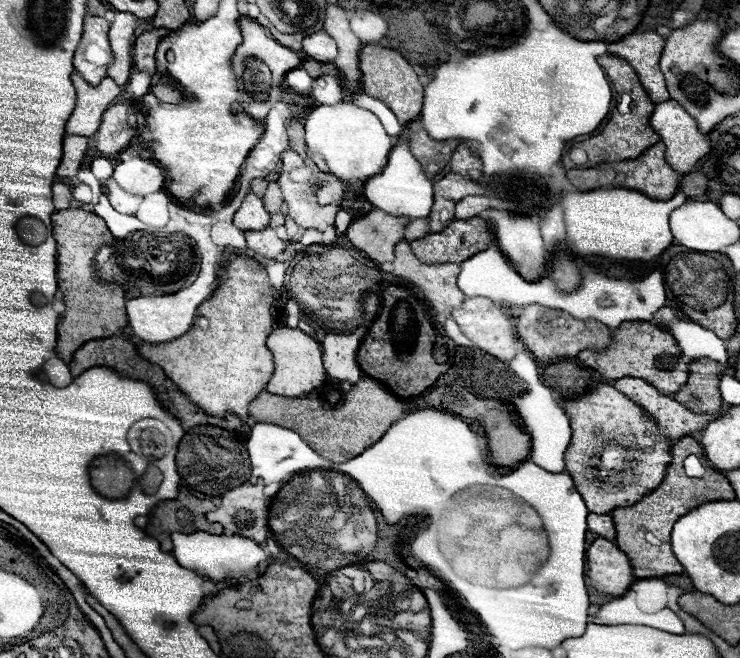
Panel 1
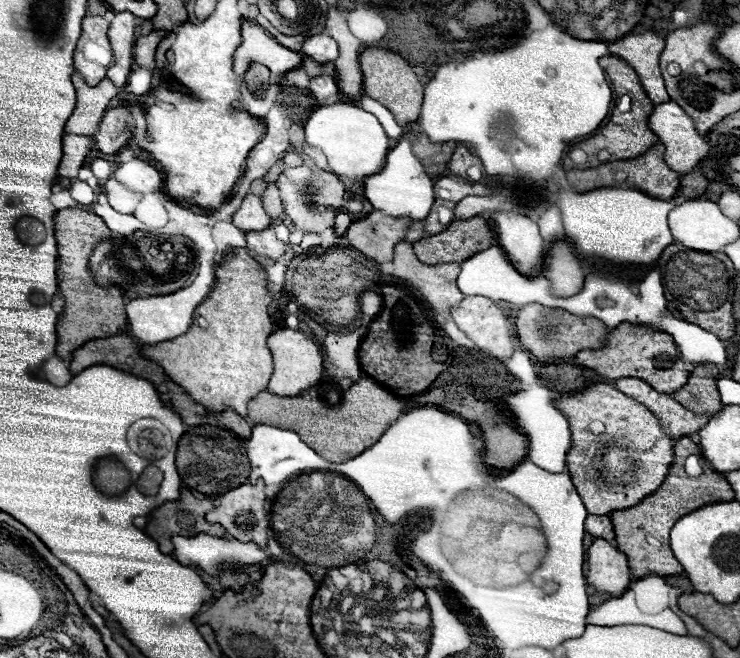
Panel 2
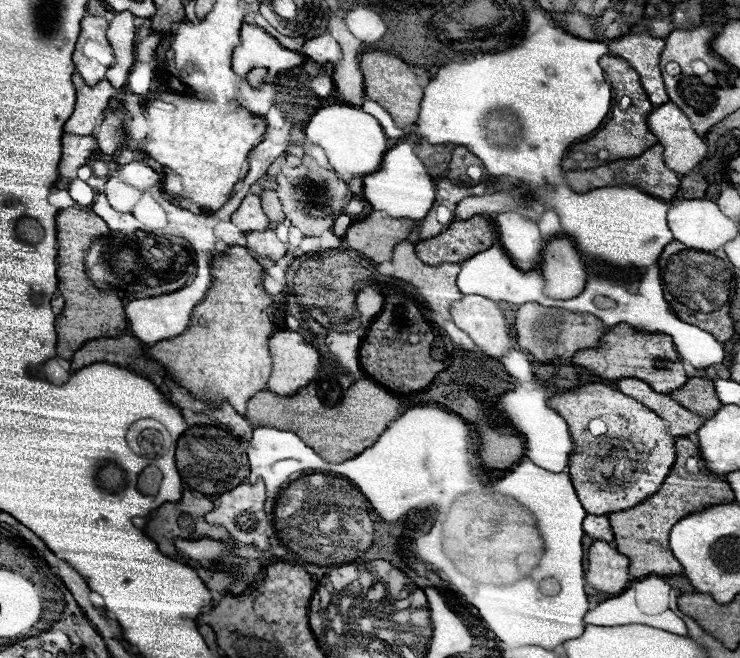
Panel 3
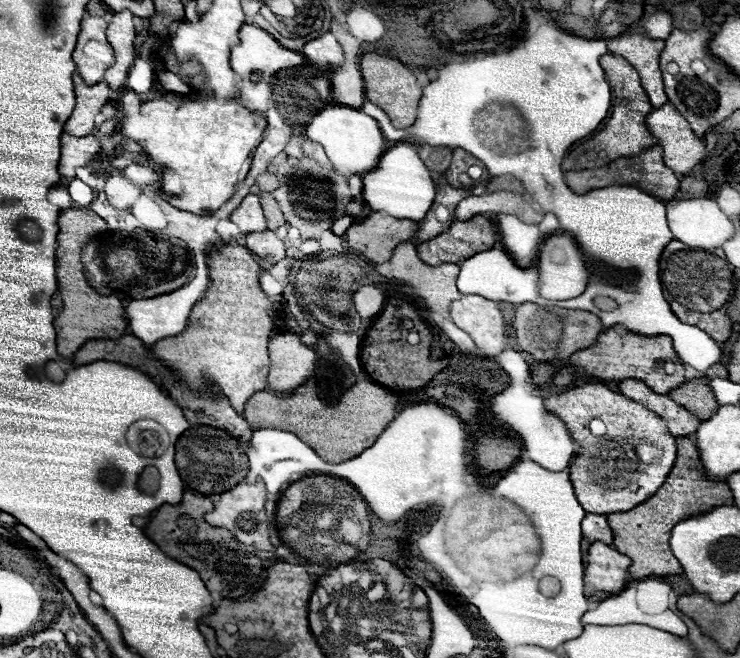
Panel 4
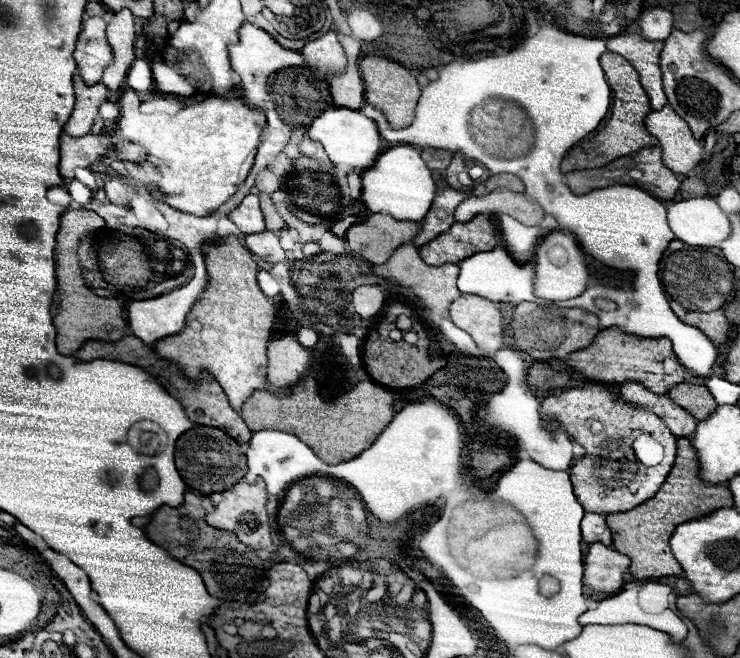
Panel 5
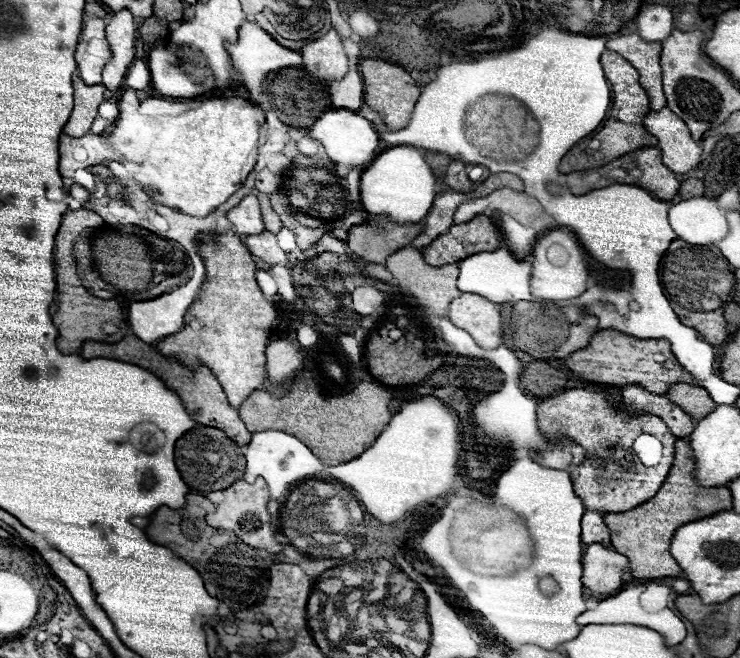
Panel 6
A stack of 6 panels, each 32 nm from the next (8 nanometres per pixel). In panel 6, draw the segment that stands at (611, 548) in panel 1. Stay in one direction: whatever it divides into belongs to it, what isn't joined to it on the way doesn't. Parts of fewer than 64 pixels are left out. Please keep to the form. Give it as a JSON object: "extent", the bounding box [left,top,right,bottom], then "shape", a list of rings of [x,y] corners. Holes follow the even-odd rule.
{"extent":[582,544,628,594],"shape":[[[590,544],[582,558],[584,576],[582,582],[592,592],[616,594],[622,588],[622,570],[628,566],[628,558],[604,548],[602,544]]]}

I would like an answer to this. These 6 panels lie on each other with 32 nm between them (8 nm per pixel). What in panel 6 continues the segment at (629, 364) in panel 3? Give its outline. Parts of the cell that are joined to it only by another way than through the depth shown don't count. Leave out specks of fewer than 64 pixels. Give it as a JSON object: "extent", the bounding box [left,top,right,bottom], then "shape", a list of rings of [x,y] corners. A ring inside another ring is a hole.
{"extent":[566,328,684,394],"shape":[[[612,328],[596,332],[588,348],[582,348],[570,354],[570,358],[566,360],[566,366],[580,380],[586,380],[586,382],[612,384],[612,386],[638,384],[652,394],[666,394],[670,390],[670,384],[680,382],[684,376],[684,368],[674,358],[668,340],[642,340]]]}

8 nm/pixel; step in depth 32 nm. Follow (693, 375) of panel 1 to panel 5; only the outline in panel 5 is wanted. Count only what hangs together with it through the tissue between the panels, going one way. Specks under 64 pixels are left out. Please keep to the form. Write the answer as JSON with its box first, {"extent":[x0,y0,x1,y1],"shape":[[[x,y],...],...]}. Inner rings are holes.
{"extent":[668,382,718,420],"shape":[[[688,382],[678,384],[668,392],[668,396],[678,406],[688,410],[696,420],[708,418],[718,408],[718,404],[716,404],[714,396],[710,394],[710,390],[702,384],[688,384]]]}

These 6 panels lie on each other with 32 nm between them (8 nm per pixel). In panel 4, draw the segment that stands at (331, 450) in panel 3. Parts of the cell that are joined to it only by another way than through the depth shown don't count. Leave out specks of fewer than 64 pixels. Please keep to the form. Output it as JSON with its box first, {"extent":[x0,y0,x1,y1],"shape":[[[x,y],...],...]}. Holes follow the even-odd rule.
{"extent":[244,380,398,464],"shape":[[[314,380],[300,386],[300,390],[294,390],[288,398],[278,398],[272,392],[256,392],[244,408],[244,418],[248,424],[256,428],[276,428],[294,432],[302,438],[320,458],[326,462],[338,464],[344,460],[354,458],[356,454],[364,452],[368,446],[376,442],[376,438],[386,430],[386,426],[396,418],[398,412],[398,398],[390,392],[386,392],[382,386],[360,380],[350,390],[342,394],[342,398],[334,406],[326,406],[316,396],[316,384]]]}

